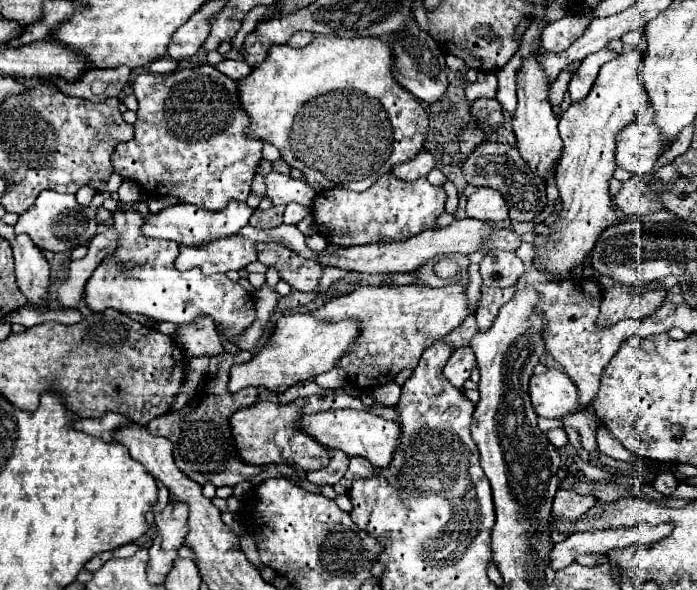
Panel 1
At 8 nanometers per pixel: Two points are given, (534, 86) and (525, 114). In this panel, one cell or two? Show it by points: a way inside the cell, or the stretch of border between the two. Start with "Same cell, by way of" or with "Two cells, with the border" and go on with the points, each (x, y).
Same cell, by way of (526, 114)

